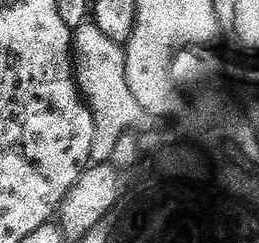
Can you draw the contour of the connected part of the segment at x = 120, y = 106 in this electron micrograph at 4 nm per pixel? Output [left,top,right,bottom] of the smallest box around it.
[72,22,144,164]

